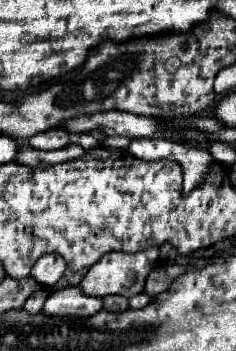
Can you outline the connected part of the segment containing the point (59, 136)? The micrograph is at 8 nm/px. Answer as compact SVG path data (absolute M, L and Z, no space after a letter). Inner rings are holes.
M61 128L47 130L43 134L35 134L35 138L31 138L29 144L35 150L59 150L69 144L69 132L61 130Z

